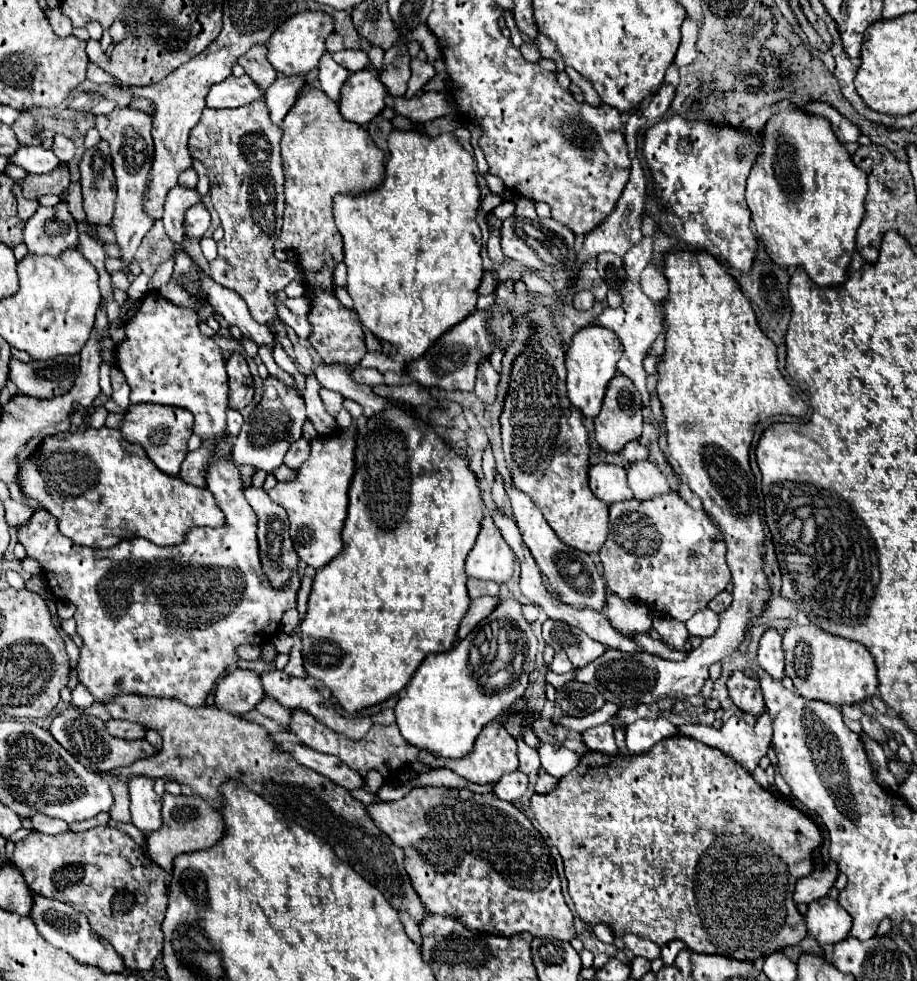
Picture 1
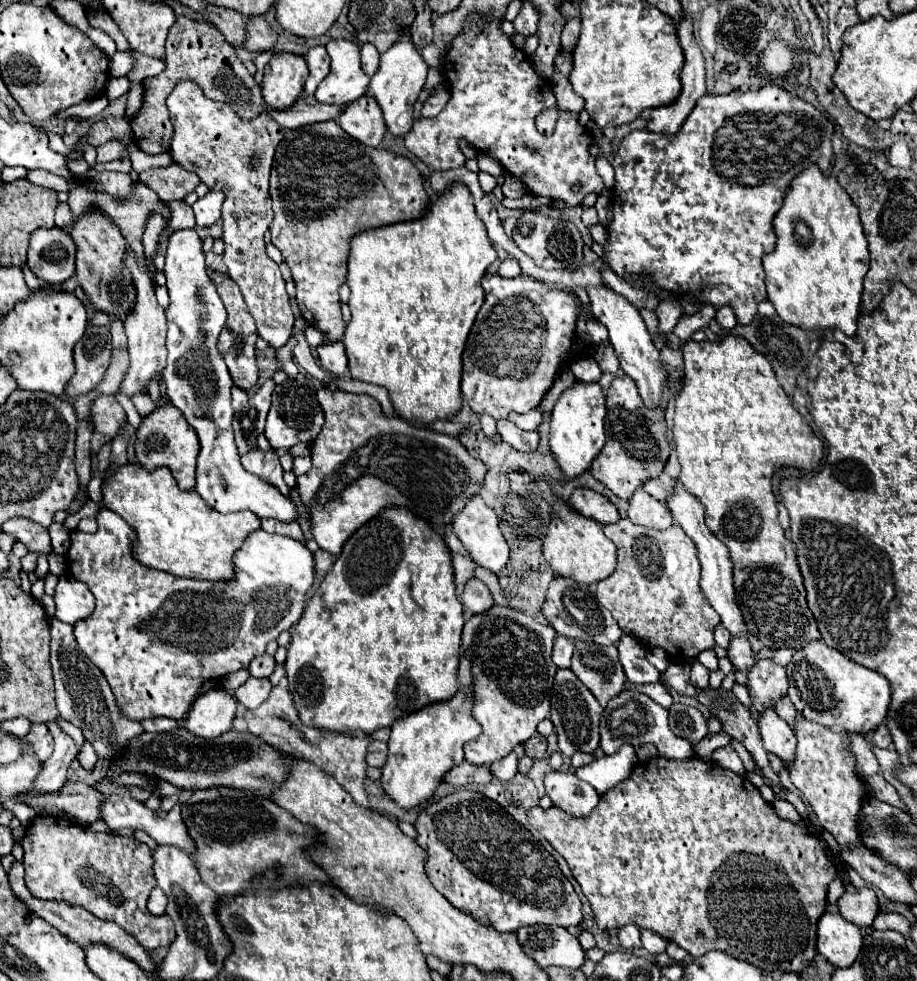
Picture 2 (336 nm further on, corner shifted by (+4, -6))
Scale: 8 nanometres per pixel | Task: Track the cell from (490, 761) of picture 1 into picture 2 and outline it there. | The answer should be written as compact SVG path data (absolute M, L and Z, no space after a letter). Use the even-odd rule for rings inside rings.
M493 606L483 614L471 616L465 622L463 628L463 650L465 656L473 664L473 690L475 690L475 706L473 716L483 728L483 734L465 744L465 760L475 766L489 766L495 760L501 760L515 748L515 744L525 744L533 734L537 734L537 724L549 716L549 698L551 698L551 686L553 676L557 672L553 660L551 660L551 648L553 648L555 630L551 626L539 624L533 618L525 616L519 610Z

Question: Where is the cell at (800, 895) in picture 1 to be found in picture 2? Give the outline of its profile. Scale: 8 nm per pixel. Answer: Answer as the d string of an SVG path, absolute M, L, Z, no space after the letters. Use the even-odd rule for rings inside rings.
M847 888L847 892L839 898L837 906L839 906L839 914L857 926L871 926L875 914L879 912L875 892L867 888L863 890Z

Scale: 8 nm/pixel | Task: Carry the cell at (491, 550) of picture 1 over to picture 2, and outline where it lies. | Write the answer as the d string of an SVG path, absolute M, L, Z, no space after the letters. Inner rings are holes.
M473 496L467 502L467 508L463 508L463 512L459 512L459 516L453 520L453 532L463 542L465 550L469 552L471 560L477 566L481 566L485 570L491 570L495 574L499 574L507 566L507 562L509 562L509 546L507 546L507 542L505 542L505 538L501 534L497 514L489 506L485 506L485 502L479 496Z

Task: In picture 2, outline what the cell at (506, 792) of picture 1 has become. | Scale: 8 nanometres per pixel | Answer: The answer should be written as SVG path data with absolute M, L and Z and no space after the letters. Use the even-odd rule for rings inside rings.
M521 744L515 746L513 752L507 754L503 760L491 764L491 774L493 774L493 778L503 780L503 782L513 780L513 778L517 776L517 764L519 764L519 760L521 760L523 756L525 756L525 754L523 754L523 746L521 746Z

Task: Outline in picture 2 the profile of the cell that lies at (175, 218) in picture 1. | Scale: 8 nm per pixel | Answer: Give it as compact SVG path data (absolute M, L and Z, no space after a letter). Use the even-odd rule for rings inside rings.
M195 228L175 230L167 242L165 268L169 308L167 308L167 366L163 378L167 384L167 396L175 408L181 410L185 420L193 426L199 436L199 456L197 456L197 484L195 492L217 512L241 512L251 510L257 516L271 516L281 522L293 522L297 518L295 506L285 498L275 486L261 482L249 472L233 472L231 468L243 468L237 446L233 442L233 410L231 410L231 388L233 380L227 366L217 352L219 332L227 320L221 296L207 274L205 252L201 238ZM227 468L227 470L225 470ZM231 470L231 472L229 472ZM247 486L247 488L245 488ZM271 492L271 496L267 496ZM239 506L239 508L237 508Z

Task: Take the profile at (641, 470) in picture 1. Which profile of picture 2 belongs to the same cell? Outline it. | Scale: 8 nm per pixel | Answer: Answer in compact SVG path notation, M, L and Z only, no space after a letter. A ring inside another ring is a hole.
M637 488L635 494L631 496L627 516L635 524L643 524L647 528L657 528L657 530L665 530L673 524L671 512L667 510L667 506L659 504L659 500L655 500L643 488Z

